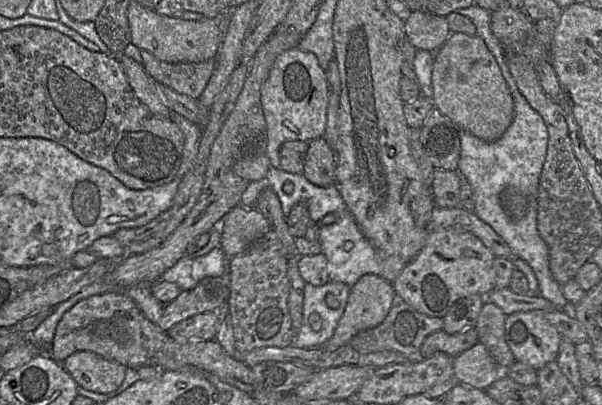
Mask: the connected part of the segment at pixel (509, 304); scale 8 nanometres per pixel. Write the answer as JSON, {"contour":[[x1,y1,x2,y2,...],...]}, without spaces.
{"contour":[[510,287,493,289,486,295,486,301,497,305,506,316,515,312,540,310,547,313,559,309,539,295,517,294]]}

